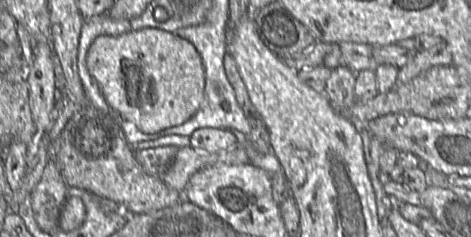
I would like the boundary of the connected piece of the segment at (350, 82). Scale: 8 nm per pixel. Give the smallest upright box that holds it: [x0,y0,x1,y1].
[324,65,357,109]

